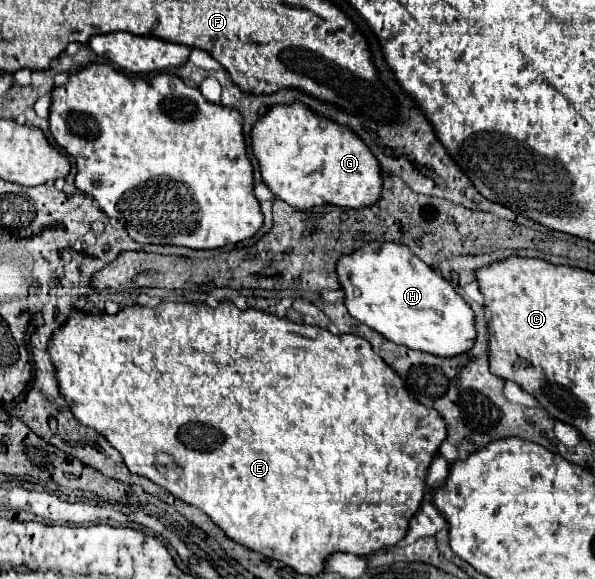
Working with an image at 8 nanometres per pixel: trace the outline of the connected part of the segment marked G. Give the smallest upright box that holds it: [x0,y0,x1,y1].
[251,103,381,211]

